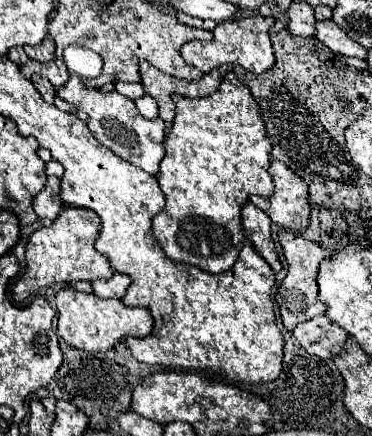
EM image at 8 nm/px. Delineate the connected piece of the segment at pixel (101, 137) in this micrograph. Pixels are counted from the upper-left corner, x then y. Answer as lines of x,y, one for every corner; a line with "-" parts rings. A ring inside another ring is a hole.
69,77
68,83
58,89
58,97
74,105
78,111
88,113
90,133
120,159
144,169
150,175
158,173
158,165
164,157
164,121
146,119
138,113
132,99
120,95
118,91
102,93
98,89
88,89
78,77

